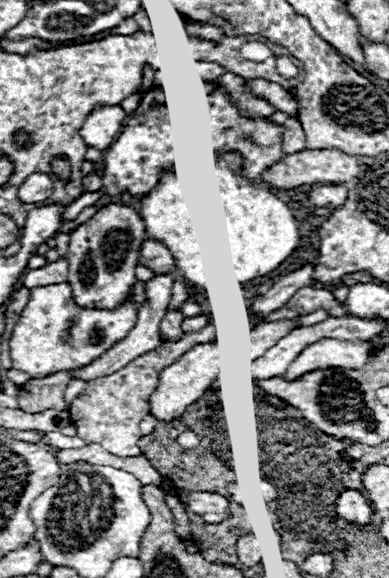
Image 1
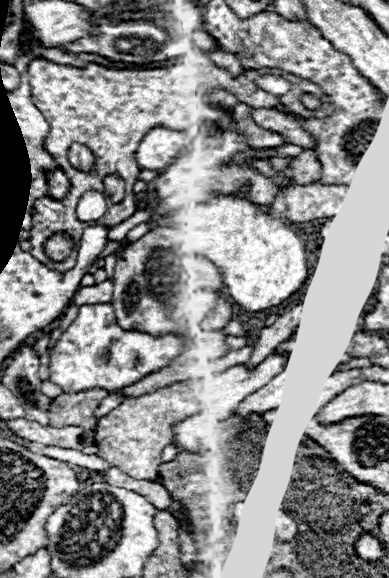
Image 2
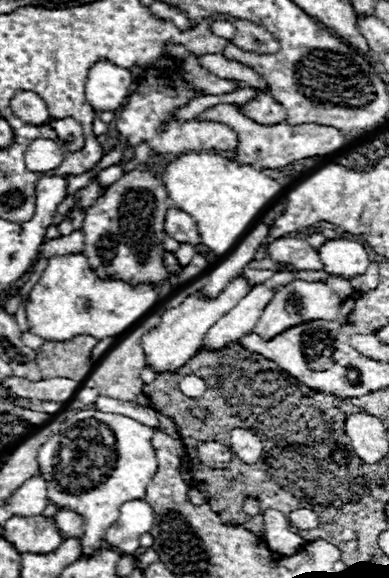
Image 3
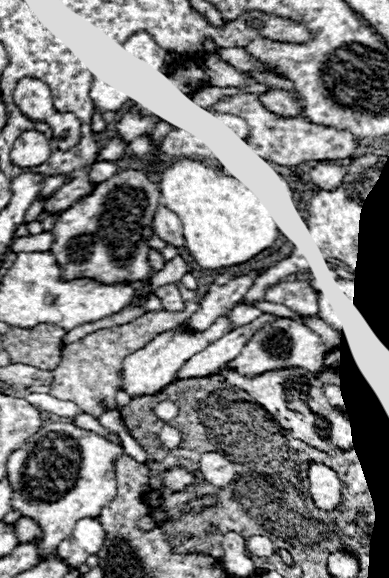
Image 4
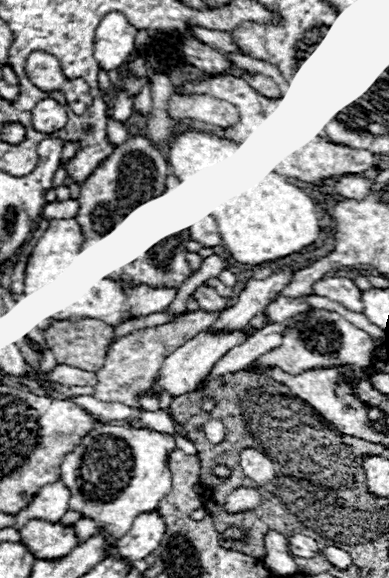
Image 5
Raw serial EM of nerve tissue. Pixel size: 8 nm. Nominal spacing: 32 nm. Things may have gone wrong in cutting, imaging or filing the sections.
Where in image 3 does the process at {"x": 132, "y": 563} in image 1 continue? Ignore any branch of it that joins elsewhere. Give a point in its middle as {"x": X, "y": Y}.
{"x": 136, "y": 518}

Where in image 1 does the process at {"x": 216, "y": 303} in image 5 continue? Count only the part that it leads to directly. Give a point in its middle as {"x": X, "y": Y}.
{"x": 170, "y": 326}

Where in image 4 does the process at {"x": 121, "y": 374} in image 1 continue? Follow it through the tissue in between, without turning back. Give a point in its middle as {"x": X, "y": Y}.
{"x": 89, "y": 374}

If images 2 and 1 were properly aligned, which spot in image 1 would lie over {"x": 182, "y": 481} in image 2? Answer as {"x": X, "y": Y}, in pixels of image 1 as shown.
{"x": 163, "y": 453}

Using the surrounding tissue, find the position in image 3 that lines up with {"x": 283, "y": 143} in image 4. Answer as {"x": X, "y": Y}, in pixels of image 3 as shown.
{"x": 270, "y": 148}

